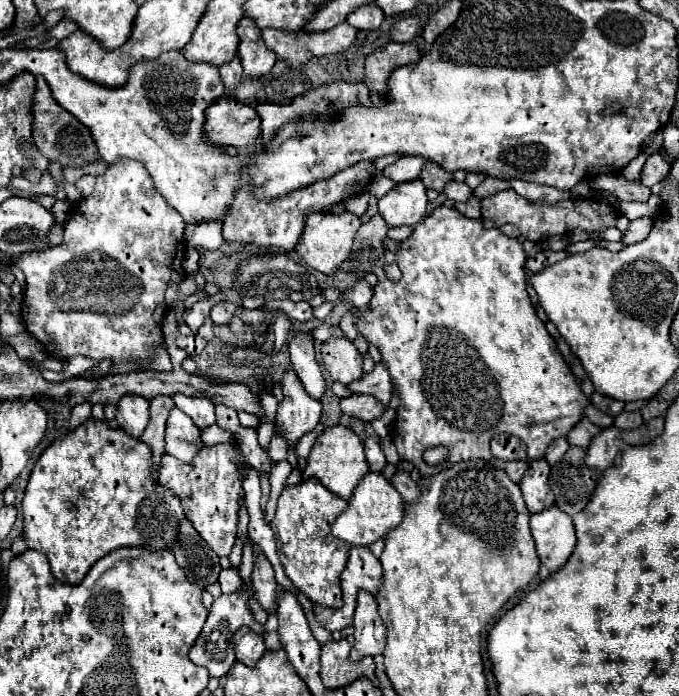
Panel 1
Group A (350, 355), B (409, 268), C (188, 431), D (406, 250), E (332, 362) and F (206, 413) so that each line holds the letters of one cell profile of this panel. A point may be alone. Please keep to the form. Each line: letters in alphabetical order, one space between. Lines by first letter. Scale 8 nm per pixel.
A E
B D
C
F

